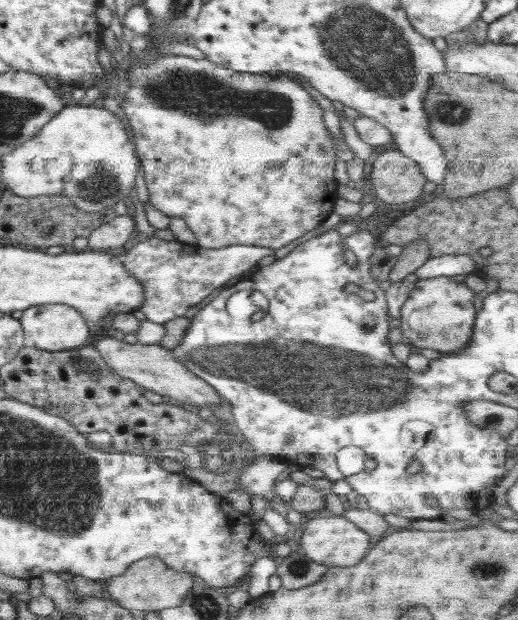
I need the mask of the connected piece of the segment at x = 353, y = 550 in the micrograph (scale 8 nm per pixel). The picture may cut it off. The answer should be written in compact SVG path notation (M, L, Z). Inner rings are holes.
M341 516L305 519L306 529L300 538L300 546L305 557L326 567L348 567L356 565L372 547L370 535Z

